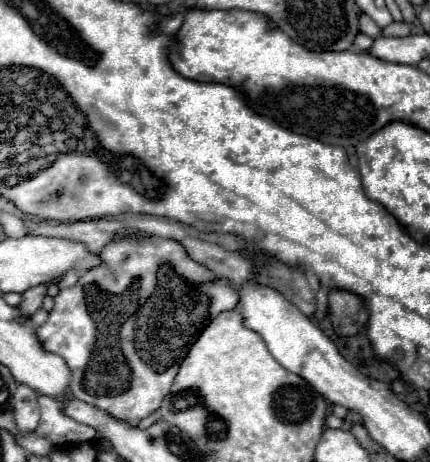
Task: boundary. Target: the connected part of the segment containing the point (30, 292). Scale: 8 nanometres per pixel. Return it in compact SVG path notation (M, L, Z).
M38 284L34 288L28 288L22 296L22 304L20 304L20 310L24 316L32 316L36 310L42 308L42 300L46 296L46 290L48 290L48 284Z

